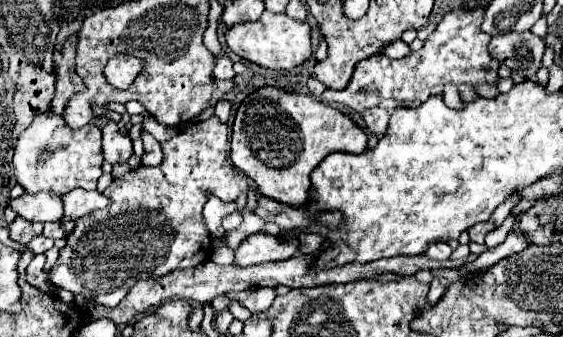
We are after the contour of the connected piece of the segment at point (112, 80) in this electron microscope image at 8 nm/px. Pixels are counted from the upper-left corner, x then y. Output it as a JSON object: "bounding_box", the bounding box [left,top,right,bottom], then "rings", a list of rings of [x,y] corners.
{"bounding_box":[104,54,144,88],"rings":[[[116,54],[108,60],[104,76],[114,88],[130,88],[134,78],[144,70],[144,62],[130,54]]]}

